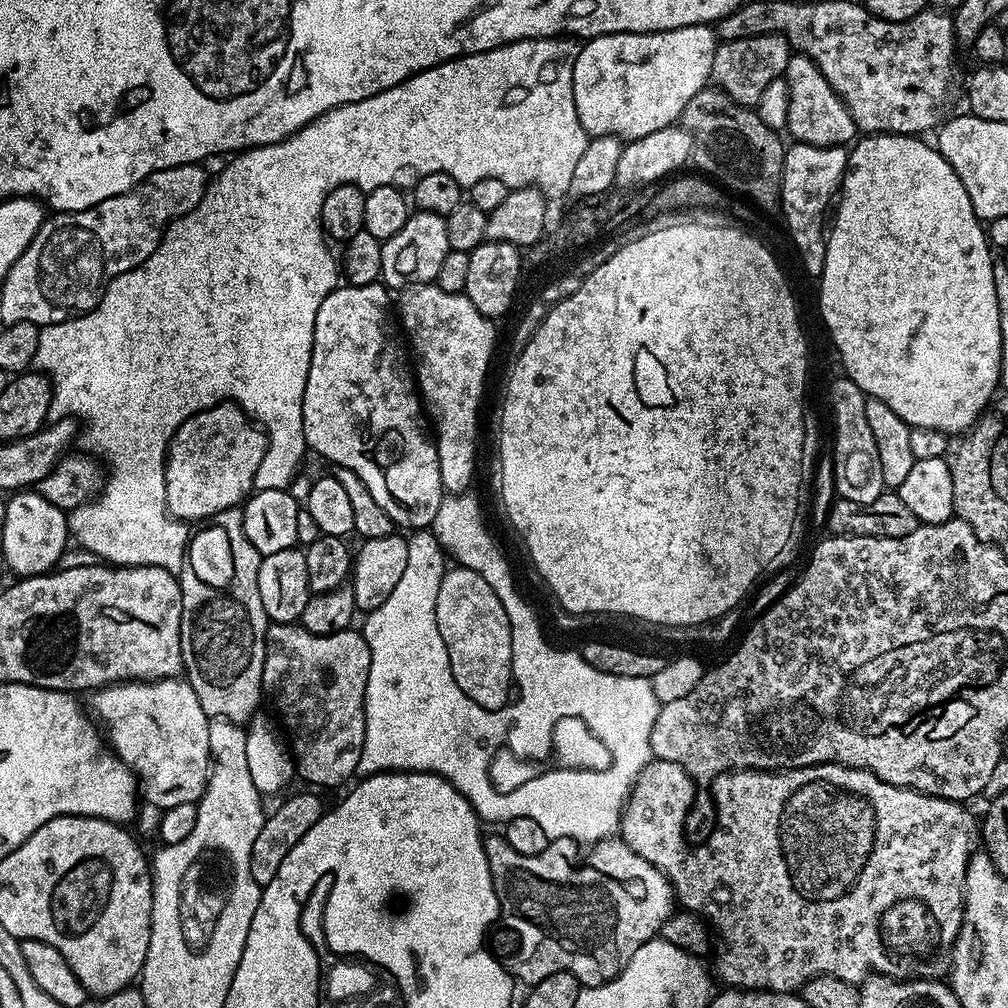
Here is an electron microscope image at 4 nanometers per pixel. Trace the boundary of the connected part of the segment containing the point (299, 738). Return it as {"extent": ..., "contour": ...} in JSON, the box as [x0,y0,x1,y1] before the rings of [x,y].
{"extent":[260,622,370,784],"contour":[[[272,622],[264,633],[264,665],[260,686],[266,700],[276,707],[284,723],[283,731],[290,745],[295,775],[312,784],[340,784],[358,768],[358,757],[364,745],[364,695],[370,674],[370,646],[364,641],[363,631],[352,631],[351,627],[346,627],[340,632],[323,636],[306,630],[299,622]]]}

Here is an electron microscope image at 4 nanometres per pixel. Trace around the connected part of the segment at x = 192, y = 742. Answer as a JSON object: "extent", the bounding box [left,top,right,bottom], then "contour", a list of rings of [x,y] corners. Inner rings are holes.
{"extent":[91,679,210,810],"contour":[[[187,679],[121,682],[103,687],[93,696],[96,697],[92,700],[91,711],[95,713],[98,720],[100,715],[101,725],[108,724],[107,739],[116,755],[138,773],[143,799],[145,796],[157,810],[183,804],[196,804],[201,800],[208,790],[210,775],[210,742],[208,741],[210,717],[202,710],[202,702],[198,702],[198,694],[194,694]]]}

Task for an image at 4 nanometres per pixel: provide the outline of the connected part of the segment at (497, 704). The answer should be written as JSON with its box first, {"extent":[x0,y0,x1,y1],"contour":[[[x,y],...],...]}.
{"extent":[436,567,514,710],"contour":[[[449,567],[438,586],[436,617],[438,634],[442,634],[442,642],[446,642],[454,682],[458,682],[462,694],[486,710],[502,708],[509,703],[508,691],[514,688],[512,627],[508,609],[502,606],[490,582],[469,568]]]}

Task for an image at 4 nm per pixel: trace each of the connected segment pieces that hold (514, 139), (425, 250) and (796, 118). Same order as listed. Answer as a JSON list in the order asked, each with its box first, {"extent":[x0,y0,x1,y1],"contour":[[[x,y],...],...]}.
[{"extent":[34,36,590,573],"contour":[[[547,36],[541,40],[519,40],[513,44],[498,46],[494,50],[460,56],[457,60],[447,60],[438,66],[422,70],[370,98],[362,98],[362,102],[338,106],[316,120],[311,120],[304,128],[299,128],[284,140],[235,153],[229,159],[232,161],[213,180],[211,177],[198,206],[191,208],[185,216],[175,217],[165,228],[160,244],[150,254],[150,258],[146,258],[136,268],[111,277],[105,283],[100,301],[94,310],[85,312],[82,316],[69,316],[67,320],[57,324],[43,325],[38,334],[34,368],[50,381],[47,415],[56,420],[64,420],[67,416],[77,416],[78,419],[84,420],[85,446],[90,451],[97,452],[109,464],[108,476],[106,472],[99,495],[67,513],[71,539],[75,543],[77,540],[86,551],[93,552],[96,555],[93,557],[112,566],[153,564],[165,568],[167,572],[179,573],[186,563],[186,549],[190,539],[189,525],[168,515],[168,508],[164,505],[164,477],[158,474],[158,464],[157,461],[156,464],[152,461],[152,455],[167,445],[179,424],[186,422],[194,414],[205,412],[207,408],[214,408],[217,404],[225,402],[231,402],[248,413],[268,438],[262,466],[258,466],[258,474],[254,474],[253,489],[257,492],[291,489],[292,479],[300,468],[300,459],[303,458],[304,452],[306,453],[302,402],[306,394],[310,358],[314,350],[314,322],[318,318],[318,306],[322,306],[324,299],[338,287],[338,260],[336,256],[332,257],[332,252],[328,249],[330,244],[320,217],[326,194],[343,184],[352,184],[365,194],[378,186],[410,190],[419,180],[426,178],[426,174],[439,172],[450,174],[450,178],[454,178],[454,182],[462,186],[482,182],[482,178],[498,178],[498,182],[506,182],[509,190],[538,188],[545,194],[567,193],[570,189],[570,178],[574,178],[574,169],[578,167],[578,161],[582,159],[590,141],[574,106],[574,62],[577,51],[578,44],[575,39]]]},{"extent":[381,211,450,289],"contour":[[[413,211],[406,226],[394,234],[394,238],[381,243],[381,272],[383,283],[389,289],[411,289],[435,281],[438,270],[442,270],[442,258],[450,251],[446,238],[446,222],[443,216],[433,212]]]},{"extent":[783,55,858,146],"contour":[[[789,55],[788,69],[783,74],[788,85],[788,113],[786,114],[786,132],[798,144],[810,146],[845,146],[857,139],[858,129],[852,112],[844,105],[844,101],[826,82],[820,67],[809,56]]]}]

